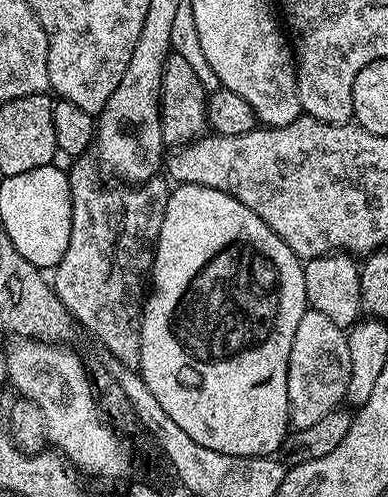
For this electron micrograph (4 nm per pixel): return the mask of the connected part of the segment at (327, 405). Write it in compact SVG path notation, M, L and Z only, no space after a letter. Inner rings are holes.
M308 309L294 332L288 365L288 421L291 429L310 428L345 401L350 382L350 348L348 335L322 312Z

